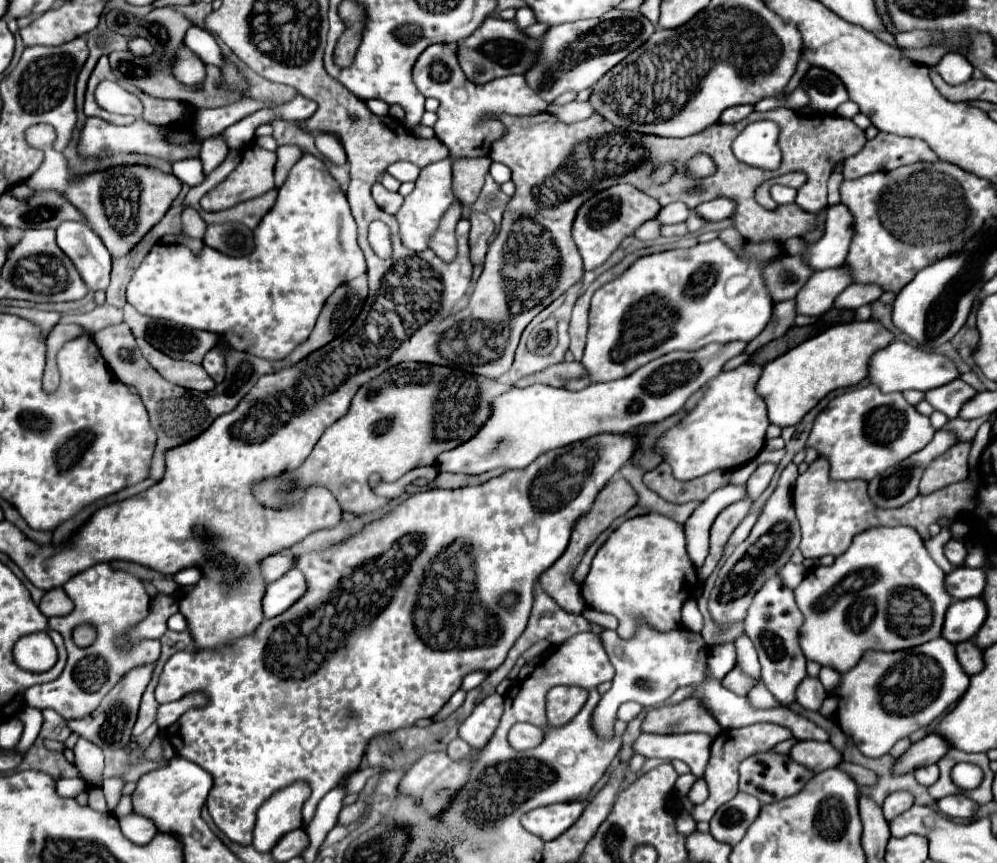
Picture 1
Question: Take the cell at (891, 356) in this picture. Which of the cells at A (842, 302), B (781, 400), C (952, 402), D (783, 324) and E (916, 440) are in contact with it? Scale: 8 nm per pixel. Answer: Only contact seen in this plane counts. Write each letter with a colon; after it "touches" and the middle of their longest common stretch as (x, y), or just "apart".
A: apart
B: touches (872, 354)
C: touches (941, 384)
D: apart
E: touches (882, 391)

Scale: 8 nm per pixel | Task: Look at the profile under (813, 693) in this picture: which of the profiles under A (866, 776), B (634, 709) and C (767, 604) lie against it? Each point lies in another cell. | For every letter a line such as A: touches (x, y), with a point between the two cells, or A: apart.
A: apart
B: apart
C: touches (797, 686)

